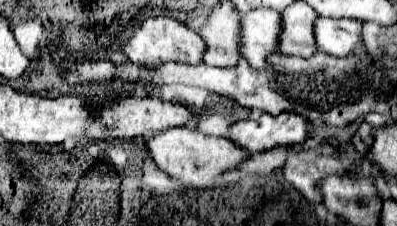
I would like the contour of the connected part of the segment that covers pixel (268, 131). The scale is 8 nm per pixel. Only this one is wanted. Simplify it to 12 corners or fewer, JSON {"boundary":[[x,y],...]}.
{"boundary":[[294,112],[234,122],[224,138],[252,156],[304,142],[308,120]]}

